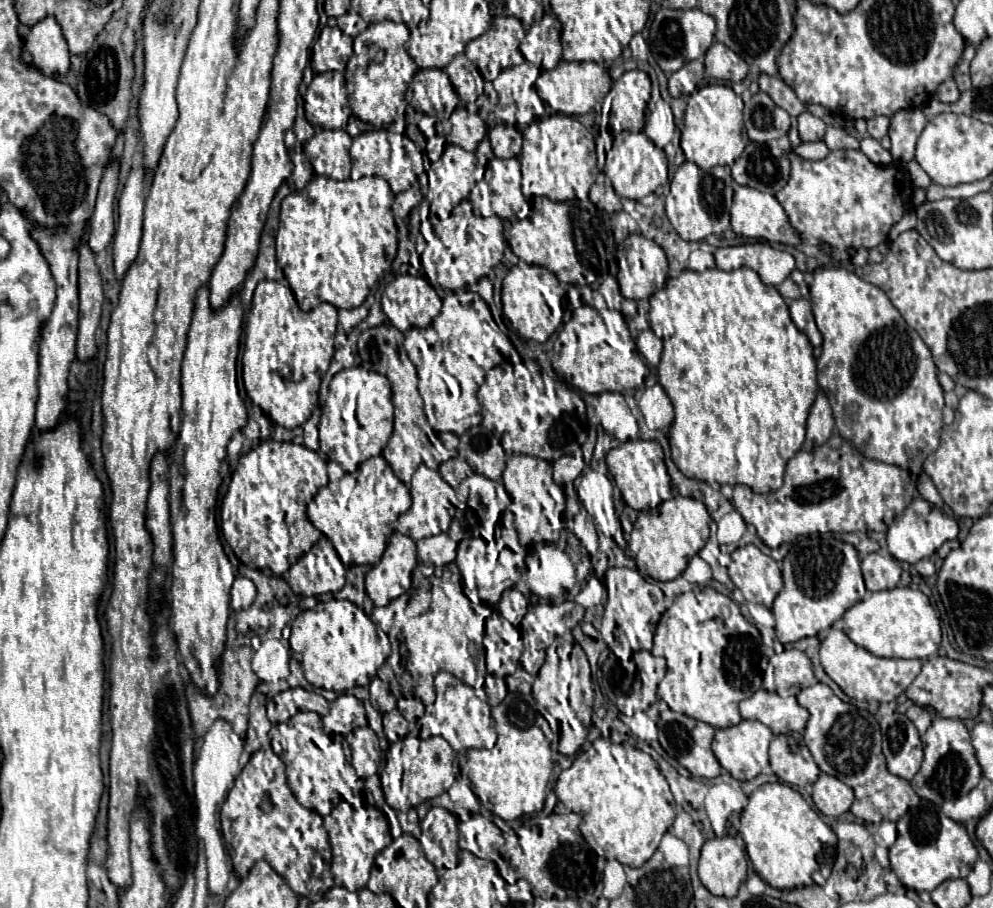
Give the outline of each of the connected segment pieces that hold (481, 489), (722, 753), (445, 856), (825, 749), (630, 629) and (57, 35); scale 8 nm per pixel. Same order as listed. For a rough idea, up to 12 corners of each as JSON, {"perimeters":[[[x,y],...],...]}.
{"perimeters":[[[465,480],[467,505],[479,517],[486,557],[496,560],[495,527],[511,499],[502,481]],[[757,720],[717,730],[711,748],[745,782],[769,766],[773,732]],[[431,808],[417,840],[427,860],[453,870],[459,864],[458,819]],[[819,682],[797,702],[819,770],[855,792],[853,816],[895,822],[919,804],[889,774],[879,724]],[[609,568],[601,637],[633,662],[651,650],[663,592],[637,570]],[[45,16],[25,38],[45,76],[69,70],[67,40],[55,16]]]}

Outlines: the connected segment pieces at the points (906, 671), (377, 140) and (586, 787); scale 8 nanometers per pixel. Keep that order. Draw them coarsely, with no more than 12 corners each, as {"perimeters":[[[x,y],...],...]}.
{"perimeters":[[[843,630],[821,666],[853,700],[895,702],[921,660],[877,658]],[[375,129],[353,138],[353,180],[380,176],[395,194],[424,172],[405,134]],[[610,739],[559,774],[596,855],[639,868],[675,820],[649,754]]]}

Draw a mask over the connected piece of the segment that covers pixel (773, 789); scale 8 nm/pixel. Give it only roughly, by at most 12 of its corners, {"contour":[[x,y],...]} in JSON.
{"contour":[[763,784],[741,838],[771,888],[824,885],[837,836],[787,784]]}

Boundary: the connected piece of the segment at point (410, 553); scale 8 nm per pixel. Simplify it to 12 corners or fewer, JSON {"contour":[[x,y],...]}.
{"contour":[[405,534],[389,538],[379,564],[365,576],[375,606],[411,588],[417,546]]}

